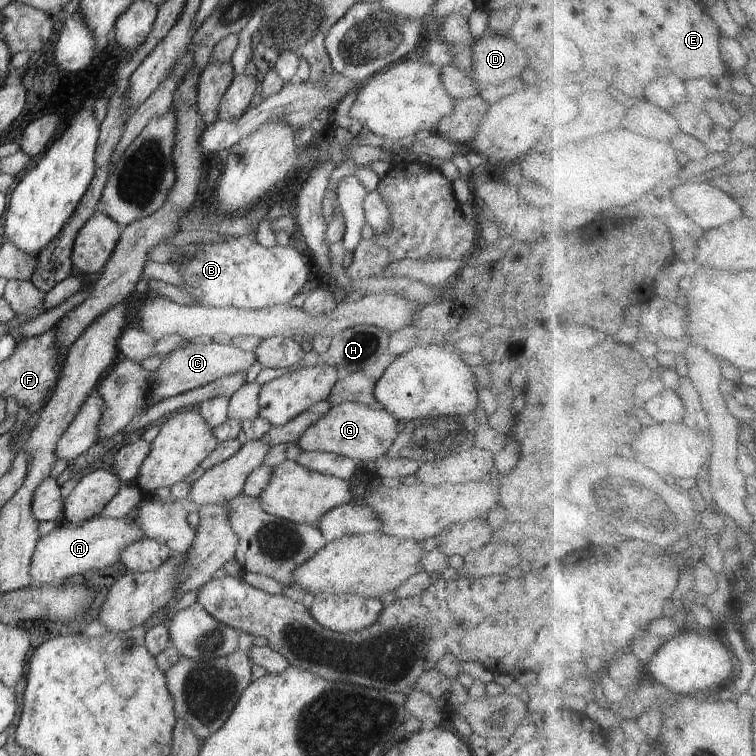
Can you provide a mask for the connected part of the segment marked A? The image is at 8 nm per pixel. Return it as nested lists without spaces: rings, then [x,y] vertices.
[[[134,514],[128,517],[94,517],[79,525],[57,524],[47,535],[42,535],[35,544],[30,561],[30,576],[35,584],[62,582],[74,574],[84,574],[88,570],[110,568],[121,560],[122,551],[129,544],[146,538],[143,528],[137,523]]]

